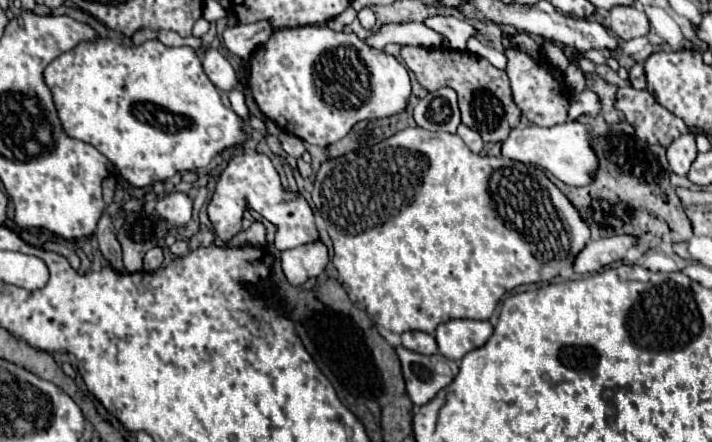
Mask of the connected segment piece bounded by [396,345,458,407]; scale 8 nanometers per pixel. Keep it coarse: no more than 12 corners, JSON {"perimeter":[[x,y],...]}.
{"perimeter":[[402,345],[406,391],[414,405],[450,385],[458,367],[444,355],[420,355]]}

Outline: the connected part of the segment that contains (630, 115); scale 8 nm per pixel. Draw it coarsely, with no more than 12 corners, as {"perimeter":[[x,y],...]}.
{"perimeter":[[622,87],[616,107],[636,135],[668,147],[690,131],[648,91]]}

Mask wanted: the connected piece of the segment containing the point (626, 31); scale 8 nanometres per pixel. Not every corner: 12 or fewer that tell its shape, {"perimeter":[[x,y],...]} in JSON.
{"perimeter":[[612,7],[610,29],[620,39],[648,35],[644,11]]}

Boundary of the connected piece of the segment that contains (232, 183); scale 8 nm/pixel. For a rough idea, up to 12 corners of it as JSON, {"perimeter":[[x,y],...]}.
{"perimeter":[[236,153],[208,203],[218,239],[244,211],[276,225],[276,249],[320,239],[310,205],[262,153]]}

